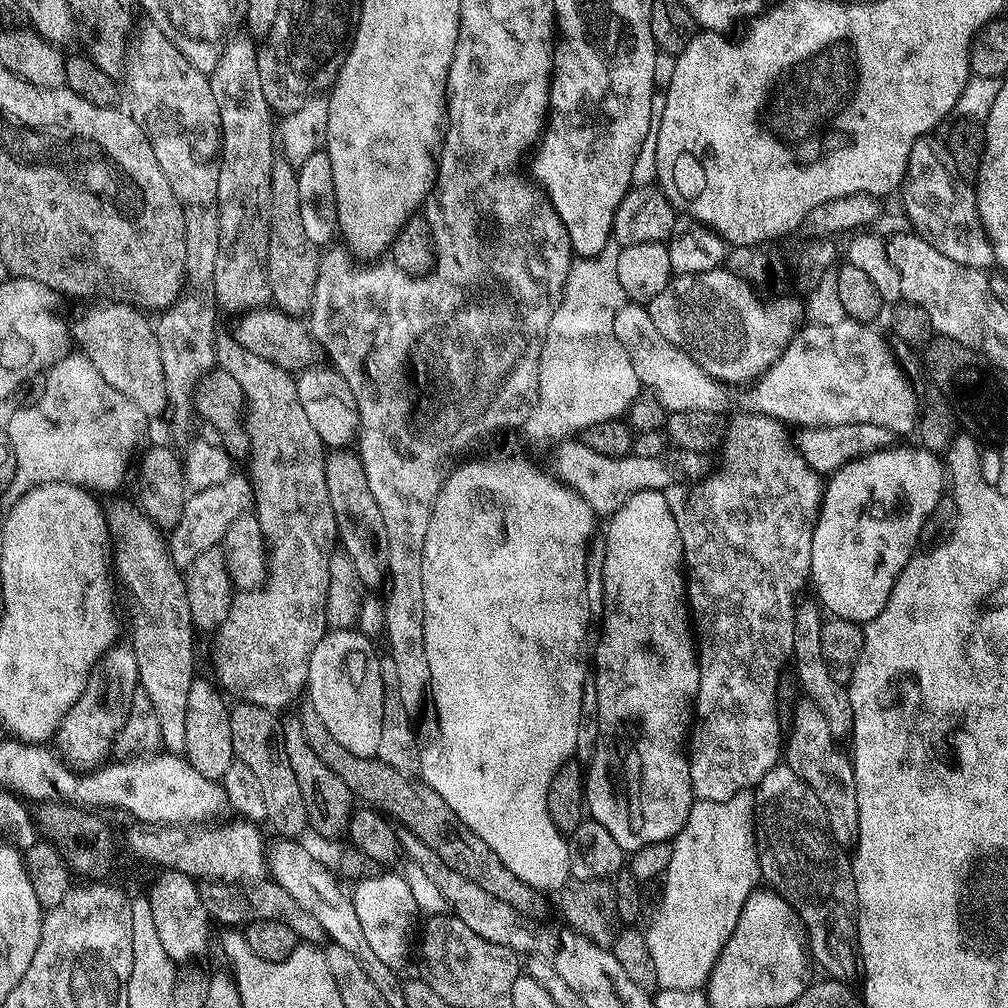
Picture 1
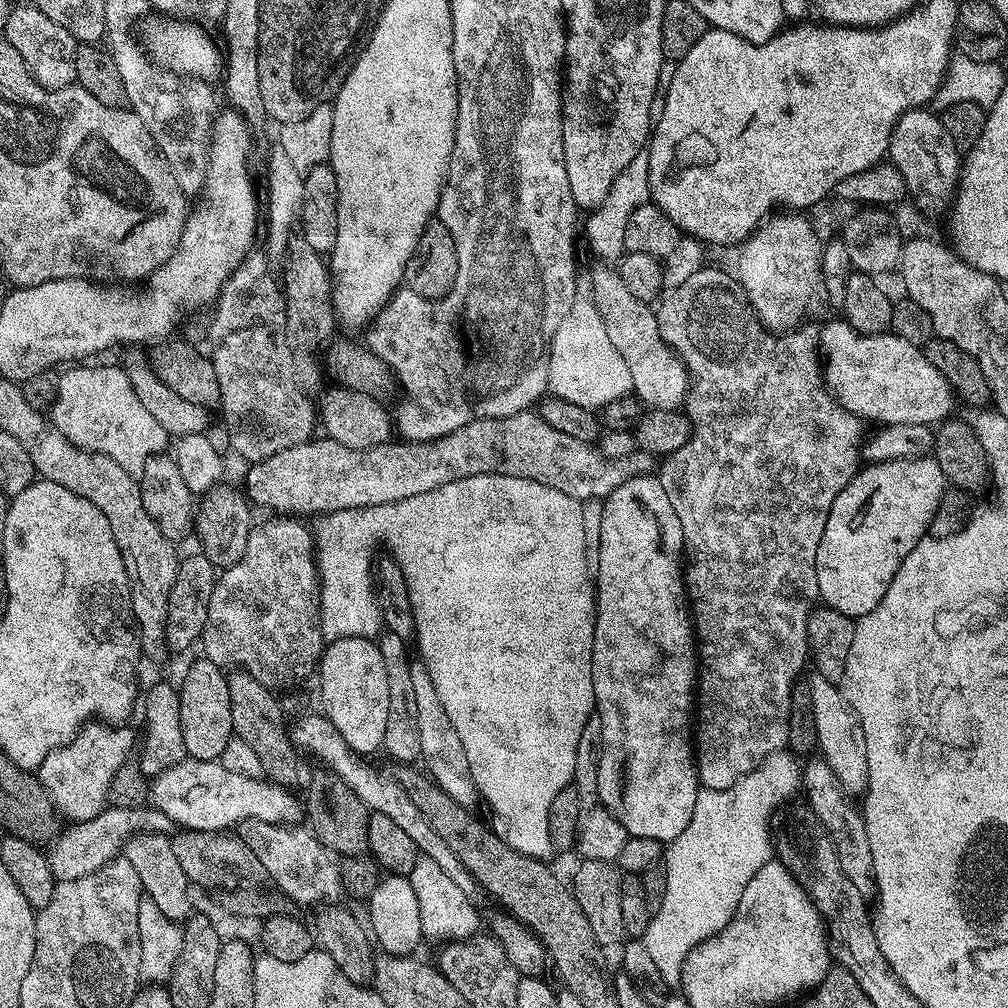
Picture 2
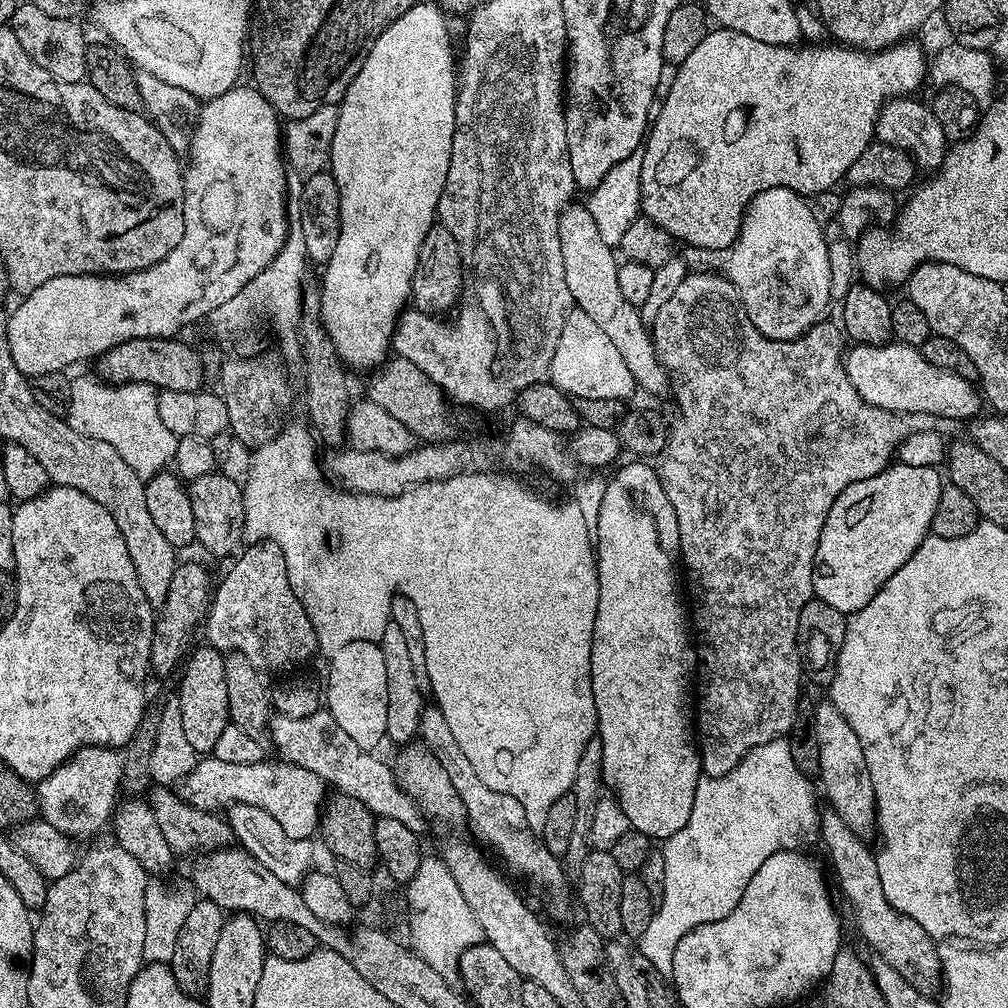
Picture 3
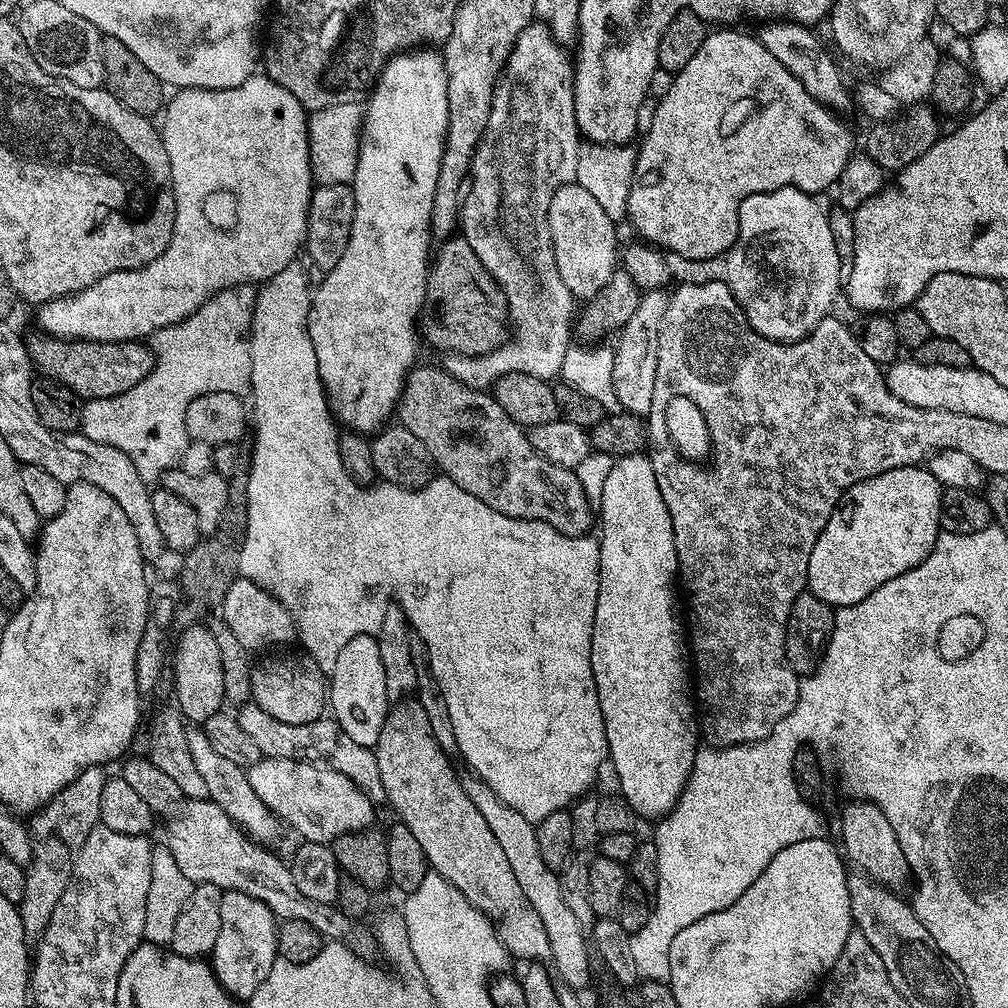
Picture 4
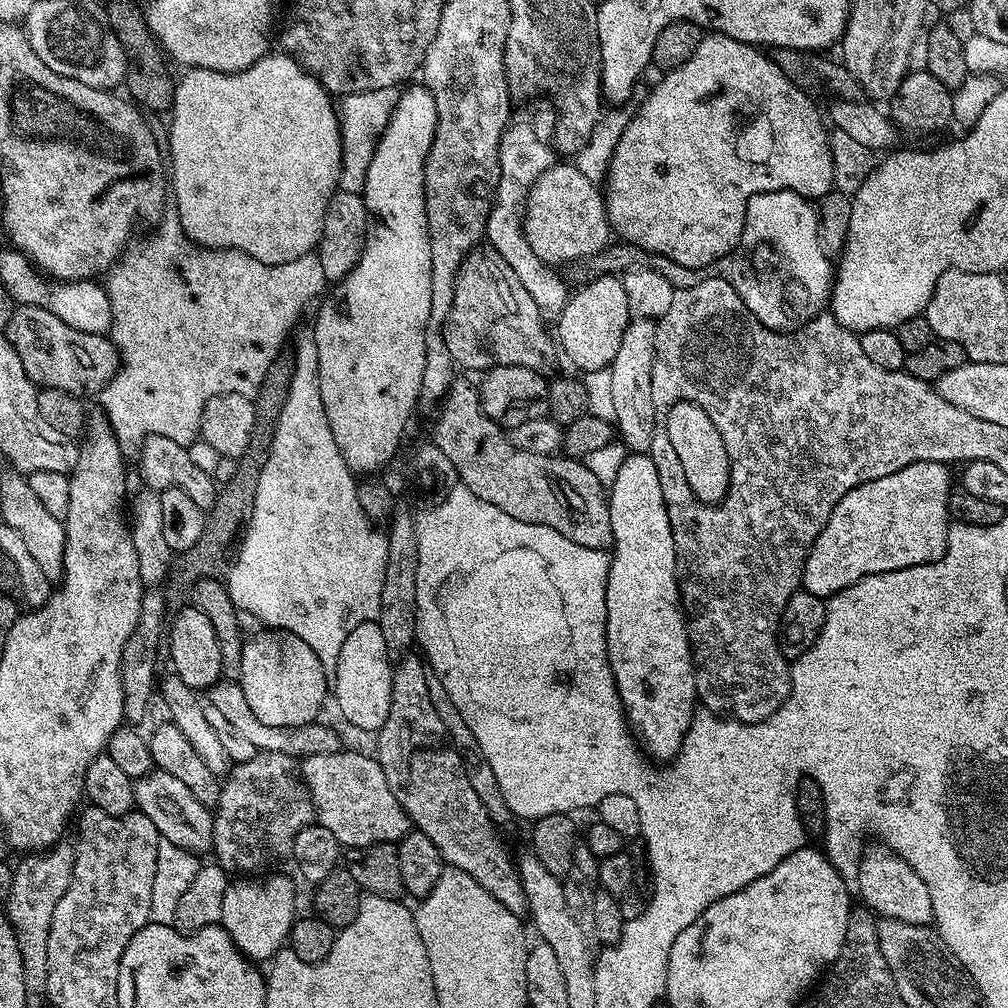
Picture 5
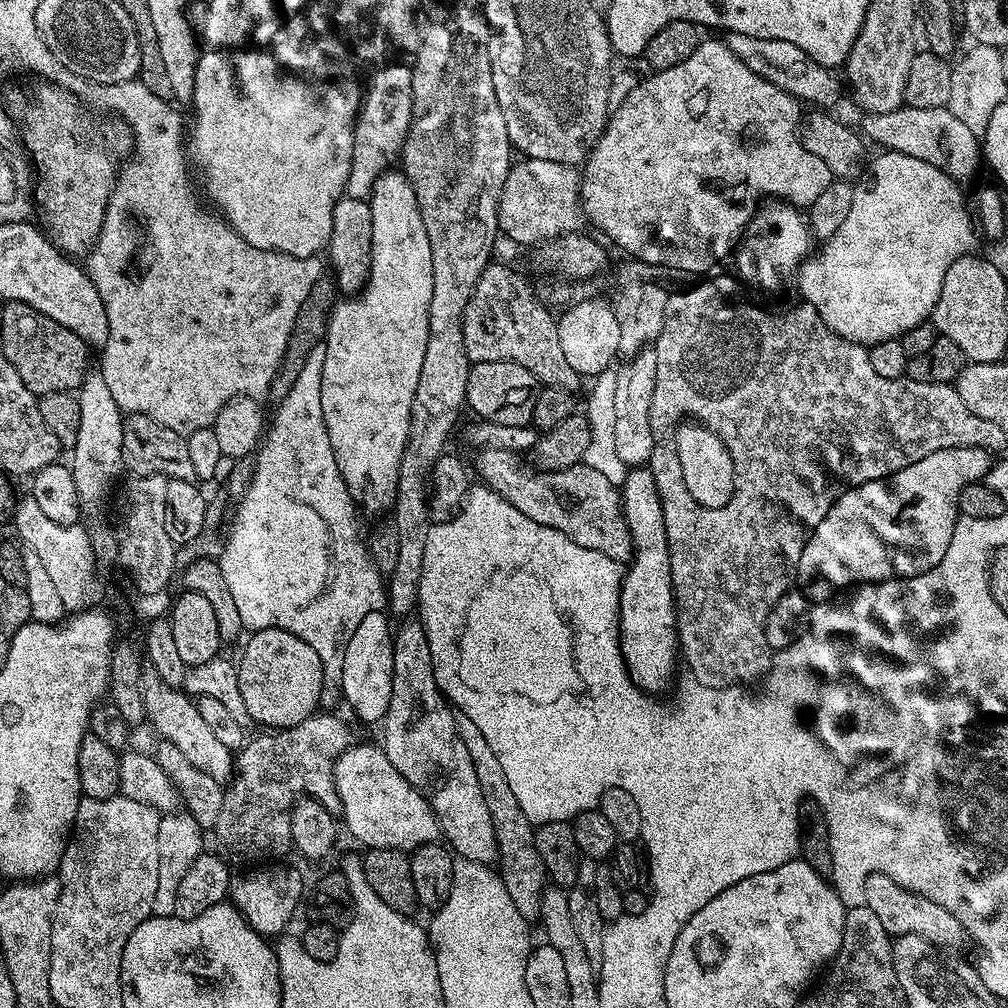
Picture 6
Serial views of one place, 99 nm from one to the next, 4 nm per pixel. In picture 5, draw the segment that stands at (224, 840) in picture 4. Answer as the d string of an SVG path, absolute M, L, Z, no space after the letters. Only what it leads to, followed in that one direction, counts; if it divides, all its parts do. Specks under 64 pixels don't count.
M159 770L146 773L135 781L136 802L135 807L143 812L150 822L160 831L163 839L180 845L190 852L206 853L212 846L212 817L213 813L178 778Z

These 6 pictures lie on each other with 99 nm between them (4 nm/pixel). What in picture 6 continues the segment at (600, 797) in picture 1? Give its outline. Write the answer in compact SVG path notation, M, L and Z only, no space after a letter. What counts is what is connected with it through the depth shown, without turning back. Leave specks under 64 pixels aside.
M641 466L627 473L620 488L620 503L624 506L624 517L632 535L632 558L620 581L620 653L632 683L649 694L660 694L656 692L673 687L676 660L678 664L678 637L666 522L662 518L662 502L651 467Z

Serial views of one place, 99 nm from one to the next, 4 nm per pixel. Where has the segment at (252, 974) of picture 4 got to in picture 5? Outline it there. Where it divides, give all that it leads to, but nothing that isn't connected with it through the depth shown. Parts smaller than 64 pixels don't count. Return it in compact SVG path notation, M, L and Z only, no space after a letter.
M272 874L233 879L222 898L220 924L232 935L233 942L240 947L241 952L253 962L271 961L285 947L292 926L298 919L291 878L268 875Z

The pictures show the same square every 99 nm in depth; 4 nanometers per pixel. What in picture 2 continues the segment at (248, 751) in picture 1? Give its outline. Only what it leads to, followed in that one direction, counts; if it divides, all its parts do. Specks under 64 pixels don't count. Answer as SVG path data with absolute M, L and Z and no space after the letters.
M237 671L228 676L230 690L230 718L235 739L246 742L254 754L258 754L258 762L262 762L265 777L271 783L280 785L285 790L301 787L300 757L301 753L293 744L289 725L284 725L284 712L276 701L277 693L273 689L262 686L254 677Z

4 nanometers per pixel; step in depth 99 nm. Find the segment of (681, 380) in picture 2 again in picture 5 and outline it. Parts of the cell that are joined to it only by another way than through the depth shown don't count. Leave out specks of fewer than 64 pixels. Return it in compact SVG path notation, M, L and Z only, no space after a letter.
M557 162L550 170L543 172L529 188L528 199L523 206L524 237L526 242L530 242L530 250L538 254L543 264L557 266L556 264L572 264L575 260L588 262L599 256L610 244L608 211L604 209L601 189L590 178L586 178L586 174L582 174L582 170L578 170L575 163Z

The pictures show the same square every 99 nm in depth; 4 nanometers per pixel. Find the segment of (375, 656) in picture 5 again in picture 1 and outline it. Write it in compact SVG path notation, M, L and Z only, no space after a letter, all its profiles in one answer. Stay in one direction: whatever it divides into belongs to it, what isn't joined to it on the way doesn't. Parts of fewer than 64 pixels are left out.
M329 630L310 654L306 696L312 699L311 711L322 718L322 726L334 734L341 746L358 758L375 758L382 734L384 687L380 673L380 656L359 630Z

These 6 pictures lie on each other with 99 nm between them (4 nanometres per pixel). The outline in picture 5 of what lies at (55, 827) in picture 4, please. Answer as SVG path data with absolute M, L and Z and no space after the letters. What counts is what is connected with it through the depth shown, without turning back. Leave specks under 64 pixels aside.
M57 842L51 848L28 854L20 865L12 868L12 881L3 901L3 915L7 916L18 944L22 960L22 978L26 982L29 997L43 997L46 993L46 946L50 946L50 922L62 894L72 881L72 870L76 861L76 849L71 843Z

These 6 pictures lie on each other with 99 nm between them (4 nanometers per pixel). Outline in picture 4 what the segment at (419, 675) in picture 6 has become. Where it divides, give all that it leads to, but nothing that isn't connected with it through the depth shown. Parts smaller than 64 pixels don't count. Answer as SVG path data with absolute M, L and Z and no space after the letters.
M405 698L393 703L388 710L388 717L382 726L382 734L378 738L375 749L378 769L381 775L382 786L385 787L387 803L392 803L392 808L397 812L399 823L405 824L418 838L422 850L428 859L428 867L437 872L446 882L450 882L472 905L486 918L491 920L496 927L504 948L509 957L516 956L523 962L548 962L552 959L550 941L546 938L546 930L542 927L534 906L526 898L522 886L518 886L518 878L514 878L514 870L510 867L510 861L502 850L498 838L490 831L490 825L486 818L478 814L478 806L470 802L470 794L460 781L461 773L456 772L453 761L438 746L438 738L434 738L434 730L430 726L430 718L426 718L426 710L422 710L419 699Z

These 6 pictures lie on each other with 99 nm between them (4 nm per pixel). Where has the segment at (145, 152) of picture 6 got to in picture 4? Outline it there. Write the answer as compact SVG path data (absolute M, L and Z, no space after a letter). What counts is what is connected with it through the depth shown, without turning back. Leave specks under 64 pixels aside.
M252 286L225 288L223 292L210 297L190 318L183 320L172 328L158 330L151 337L150 347L156 358L152 373L138 386L126 390L126 394L118 394L114 398L106 398L99 405L96 421L85 423L83 435L94 442L102 442L122 450L134 462L134 470L146 482L159 481L165 472L179 465L182 454L186 454L186 446L190 442L186 430L186 410L194 398L211 392L234 392L244 394L252 386L252 358L250 356L252 334L252 312L256 308L257 289Z

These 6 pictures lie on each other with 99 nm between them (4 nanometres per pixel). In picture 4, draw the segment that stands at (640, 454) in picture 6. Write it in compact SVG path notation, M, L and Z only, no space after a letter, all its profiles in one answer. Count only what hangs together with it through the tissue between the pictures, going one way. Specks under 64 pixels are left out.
M664 290L644 292L641 295L634 314L626 318L624 327L619 329L620 341L614 344L614 392L618 394L618 402L621 409L632 416L647 417L650 410L650 402L654 402L654 374L658 374L658 330L662 317L666 314L669 293Z

